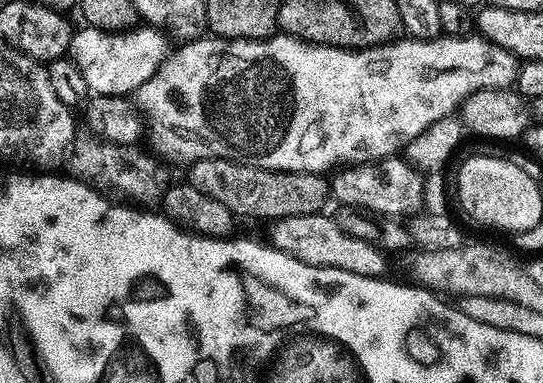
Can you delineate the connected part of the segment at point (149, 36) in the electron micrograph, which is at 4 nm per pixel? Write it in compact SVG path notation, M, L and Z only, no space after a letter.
M140 25L132 31L102 31L80 26L71 36L69 57L81 69L88 92L94 95L130 96L155 75L169 54L168 36L153 27Z

